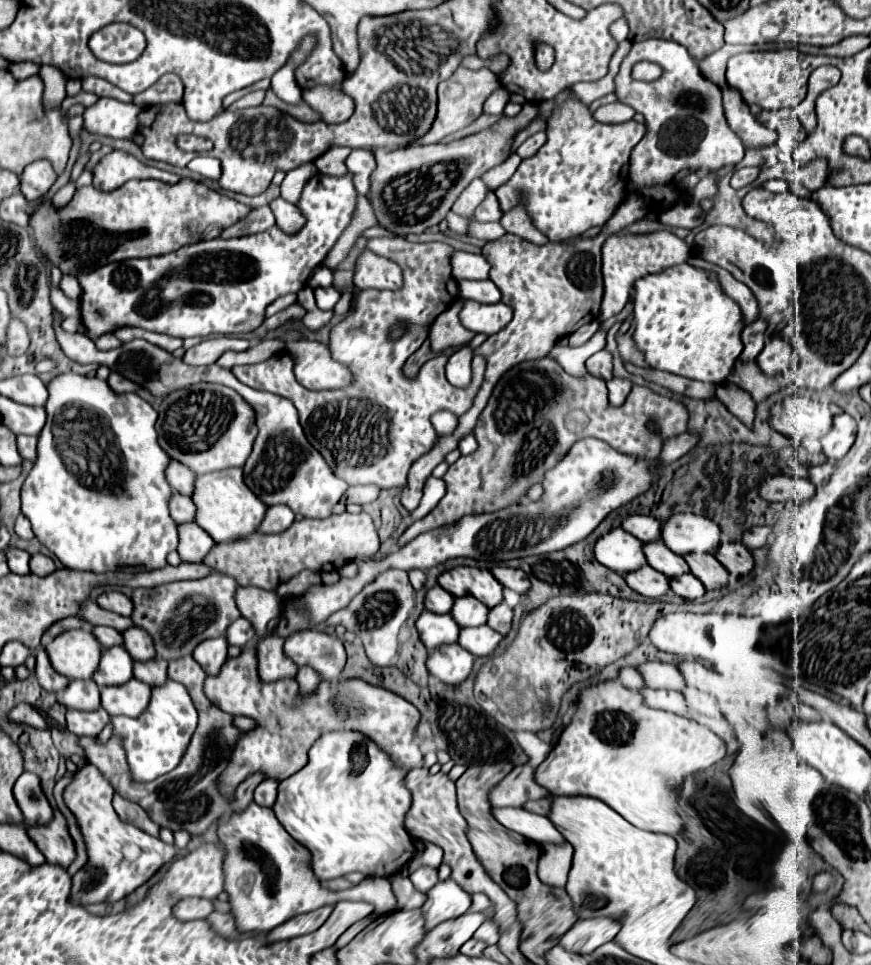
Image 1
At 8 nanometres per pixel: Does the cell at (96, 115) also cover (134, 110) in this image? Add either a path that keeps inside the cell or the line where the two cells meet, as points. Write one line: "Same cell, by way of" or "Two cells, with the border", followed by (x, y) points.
Same cell, by way of (115, 109)

